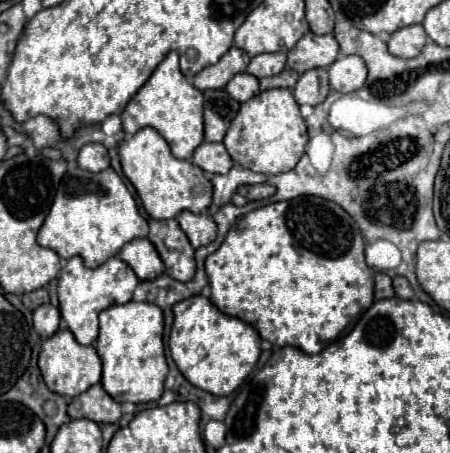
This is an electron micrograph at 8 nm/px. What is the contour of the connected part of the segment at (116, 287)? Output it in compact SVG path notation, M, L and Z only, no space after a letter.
M74 256L66 262L66 266L60 272L60 280L58 280L60 314L66 320L74 338L80 344L90 346L98 338L98 314L108 306L130 302L136 286L138 286L138 278L134 276L132 268L116 256L94 270L86 268L80 256Z

